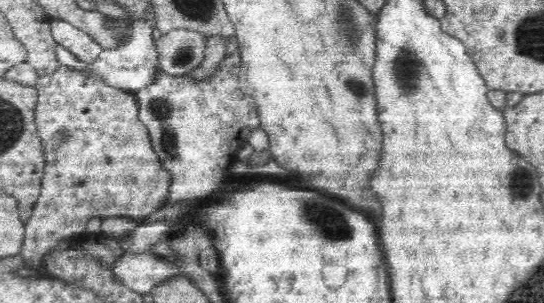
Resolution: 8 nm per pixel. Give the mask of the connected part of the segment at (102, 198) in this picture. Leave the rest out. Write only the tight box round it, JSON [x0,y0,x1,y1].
[20,65,175,267]

